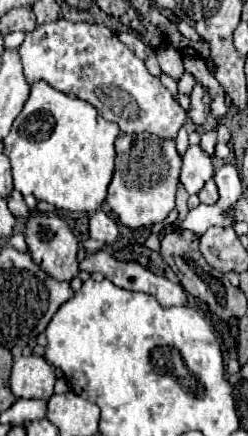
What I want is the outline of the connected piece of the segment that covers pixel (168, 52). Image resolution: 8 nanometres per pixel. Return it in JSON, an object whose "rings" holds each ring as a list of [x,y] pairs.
{"rings":[[[163,42],[159,48],[157,48],[157,58],[159,58],[159,66],[165,74],[169,74],[173,80],[179,80],[185,72],[183,68],[183,54],[171,46],[169,42]]]}

